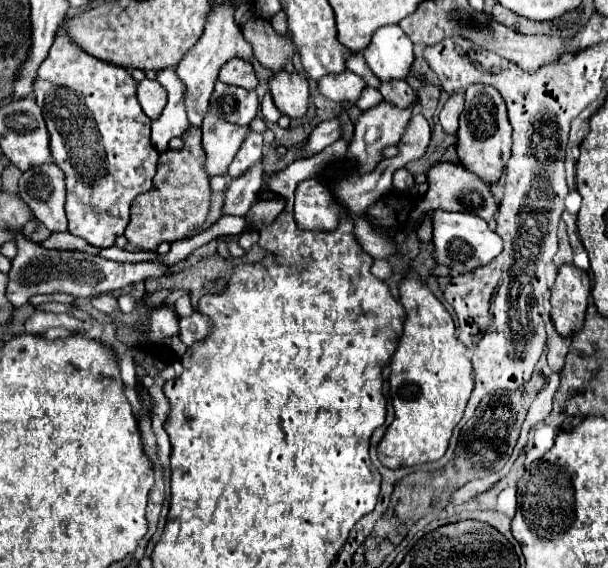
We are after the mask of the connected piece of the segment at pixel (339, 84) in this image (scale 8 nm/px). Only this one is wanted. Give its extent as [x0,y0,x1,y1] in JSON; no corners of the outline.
[318,70,366,104]

